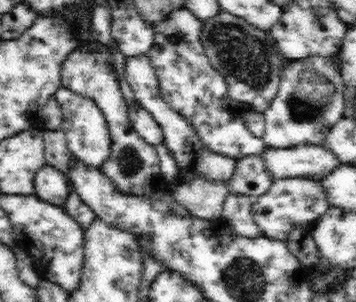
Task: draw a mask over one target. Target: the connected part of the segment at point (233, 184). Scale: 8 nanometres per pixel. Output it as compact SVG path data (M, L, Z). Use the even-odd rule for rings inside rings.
M242 156L236 158L233 176L226 182L229 194L246 198L258 198L272 184L273 179L264 169L259 156Z

